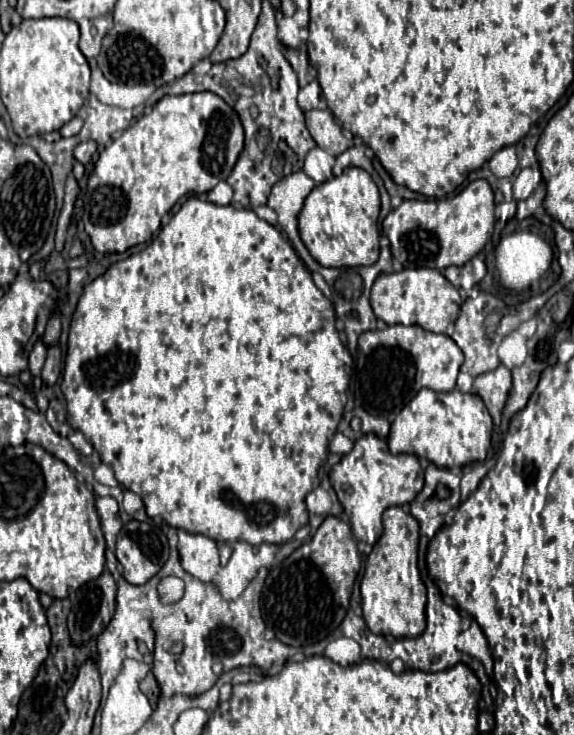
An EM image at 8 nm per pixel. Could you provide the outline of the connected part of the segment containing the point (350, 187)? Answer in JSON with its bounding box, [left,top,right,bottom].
[298,167,380,267]

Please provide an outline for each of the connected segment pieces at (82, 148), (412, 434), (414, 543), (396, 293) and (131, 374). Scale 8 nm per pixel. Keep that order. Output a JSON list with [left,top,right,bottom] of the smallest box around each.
[[74,139,98,165],[388,389,492,467],[360,507,426,637],[372,269,462,333],[62,197,352,543]]

